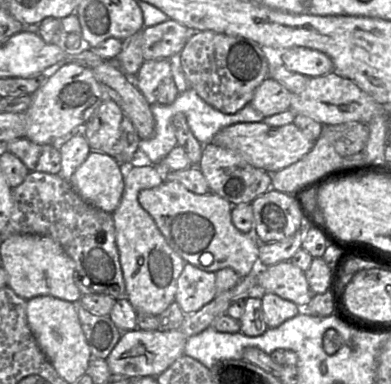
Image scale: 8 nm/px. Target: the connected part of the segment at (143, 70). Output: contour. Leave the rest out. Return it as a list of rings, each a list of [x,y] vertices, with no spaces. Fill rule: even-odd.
[[[157,59],[144,61],[133,78],[136,87],[151,105],[156,102],[156,91],[159,84],[167,77],[173,77],[173,66],[176,59]]]

